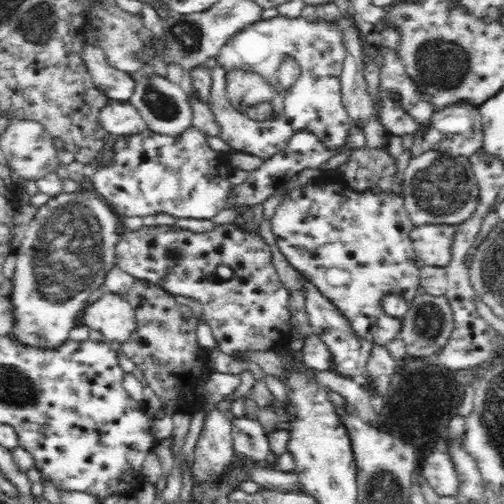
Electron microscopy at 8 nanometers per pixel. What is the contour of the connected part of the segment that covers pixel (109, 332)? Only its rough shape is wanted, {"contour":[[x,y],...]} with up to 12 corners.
{"contour":[[104,291],[79,322],[116,345],[136,331],[135,309]]}

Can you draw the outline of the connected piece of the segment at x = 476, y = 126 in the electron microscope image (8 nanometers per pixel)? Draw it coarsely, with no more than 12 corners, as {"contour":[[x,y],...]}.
{"contour":[[474,104],[434,112],[425,147],[469,156],[483,146]]}

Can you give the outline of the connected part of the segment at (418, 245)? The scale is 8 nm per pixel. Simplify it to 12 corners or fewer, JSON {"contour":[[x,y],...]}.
{"contour":[[448,224],[413,226],[410,237],[424,265],[452,262],[455,230]]}

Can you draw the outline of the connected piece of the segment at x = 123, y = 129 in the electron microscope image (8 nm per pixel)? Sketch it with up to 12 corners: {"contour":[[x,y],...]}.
{"contour":[[109,98],[97,112],[109,134],[147,127],[129,100]]}

